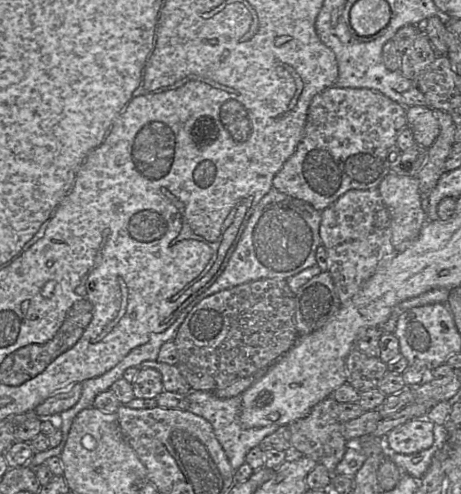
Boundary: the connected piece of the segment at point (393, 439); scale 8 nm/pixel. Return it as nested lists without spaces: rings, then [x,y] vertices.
[[[427,417],[412,419],[395,427],[381,438],[388,453],[414,454],[433,446],[434,422]]]

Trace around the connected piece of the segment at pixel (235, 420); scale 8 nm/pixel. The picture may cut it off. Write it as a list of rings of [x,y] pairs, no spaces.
[[[191,389],[186,396],[189,401],[189,411],[211,423],[214,433],[222,445],[233,470],[237,470],[245,463],[246,455],[252,448],[258,447],[266,436],[280,427],[277,424],[273,424],[261,428],[244,428],[240,423],[241,395],[222,399],[217,397],[213,391]]]

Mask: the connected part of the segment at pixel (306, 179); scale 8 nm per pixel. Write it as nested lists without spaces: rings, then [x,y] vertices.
[[[326,88],[312,98],[302,137],[295,152],[273,178],[272,186],[319,211],[326,209],[349,190],[377,188],[390,173],[393,154],[402,152],[397,146],[397,136],[406,126],[406,107],[381,92],[367,88]]]

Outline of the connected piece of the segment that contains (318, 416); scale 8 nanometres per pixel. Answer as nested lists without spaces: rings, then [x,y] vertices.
[[[332,397],[320,401],[303,418],[288,425],[291,432],[291,445],[304,456],[315,460],[327,468],[331,475],[347,450],[347,440],[342,433],[342,423],[337,417],[338,402]]]

